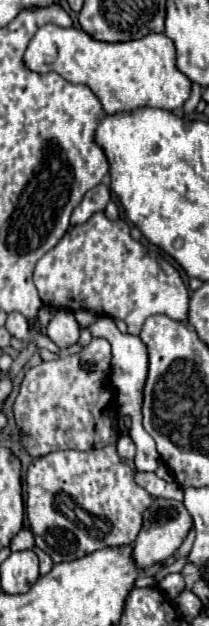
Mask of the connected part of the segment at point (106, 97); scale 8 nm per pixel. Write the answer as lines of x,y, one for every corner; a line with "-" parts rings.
47,23
39,27
35,37
31,39
27,51
25,51
25,65
31,71
37,73
47,73
55,71
69,79
71,83
85,83
91,87
91,91
97,95
97,99
103,105
105,115
115,115
115,113
127,113
139,107
157,107
165,111
175,111
181,109
183,103
191,95
191,81
177,69
177,57
175,57
175,45
173,41
163,35
163,33
151,33
143,39
137,41
127,41
127,43
103,43
97,41
89,35
85,35
81,29
73,27
59,27
53,23

